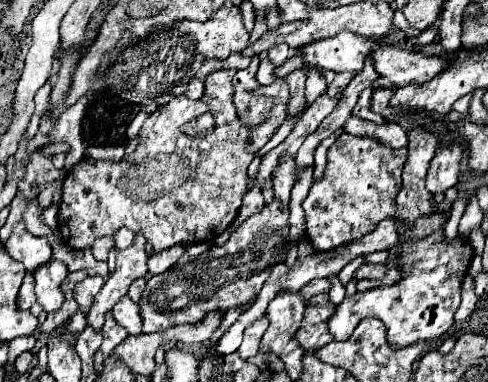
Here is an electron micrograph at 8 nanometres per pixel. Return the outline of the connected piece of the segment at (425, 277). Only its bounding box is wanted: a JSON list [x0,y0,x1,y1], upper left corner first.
[328,230,472,348]

